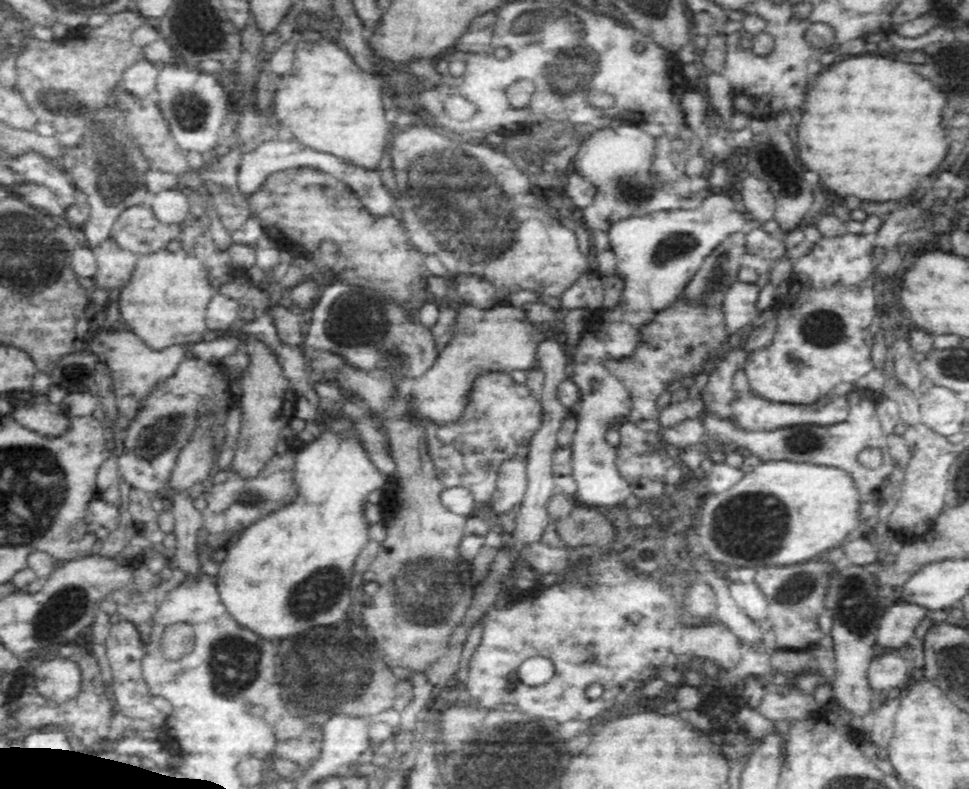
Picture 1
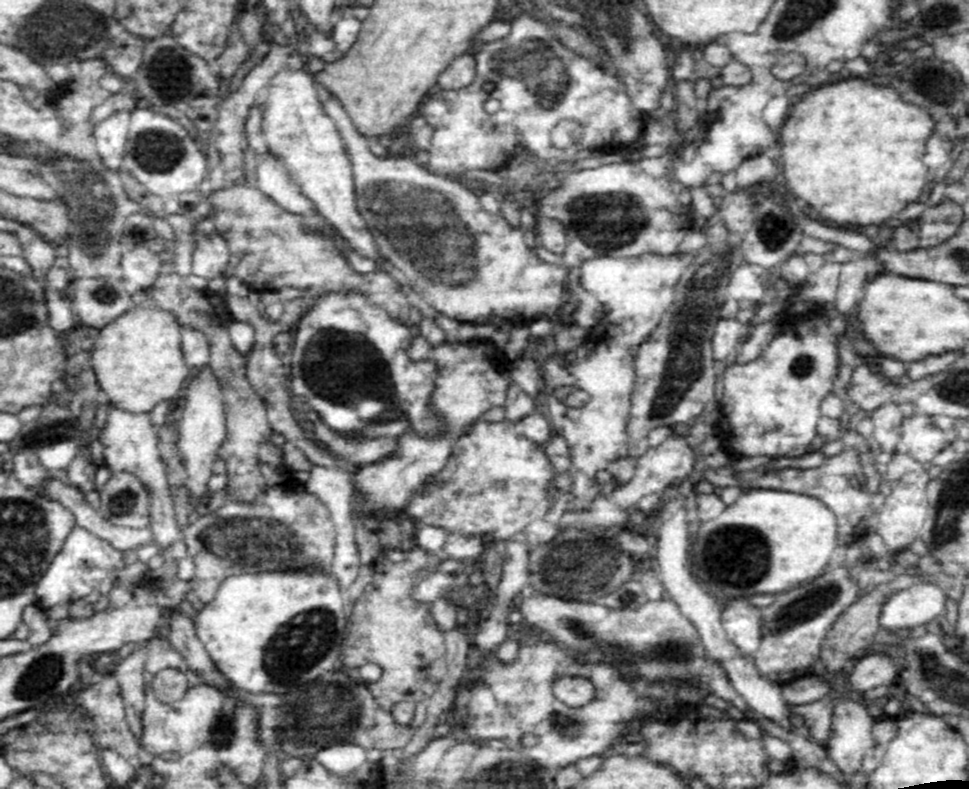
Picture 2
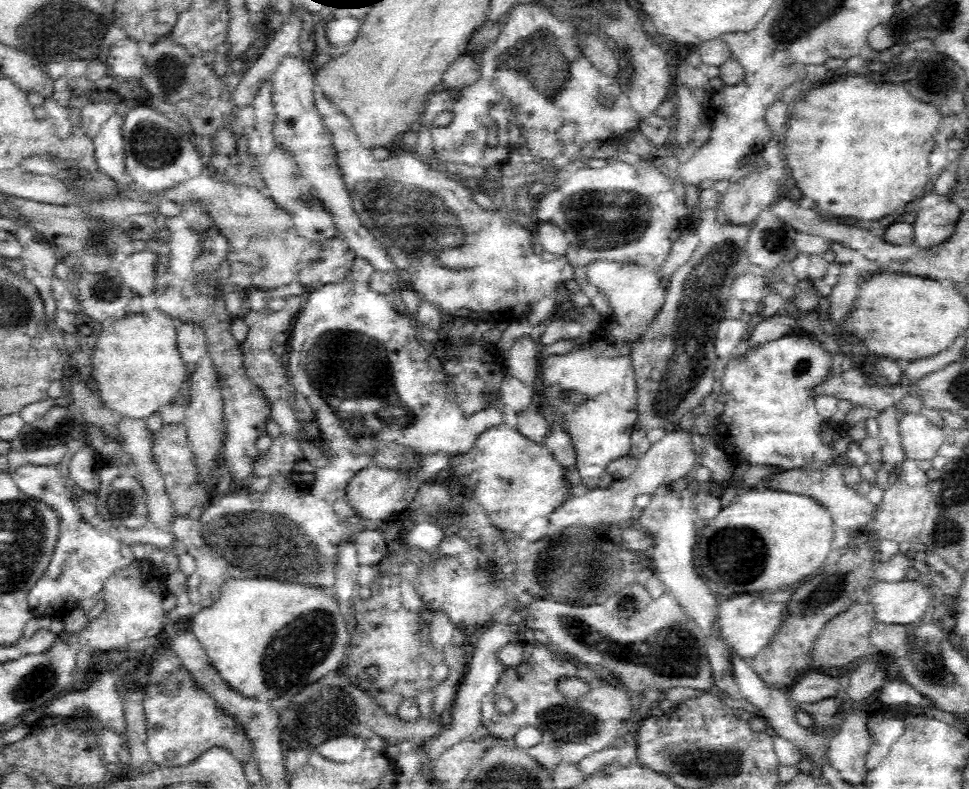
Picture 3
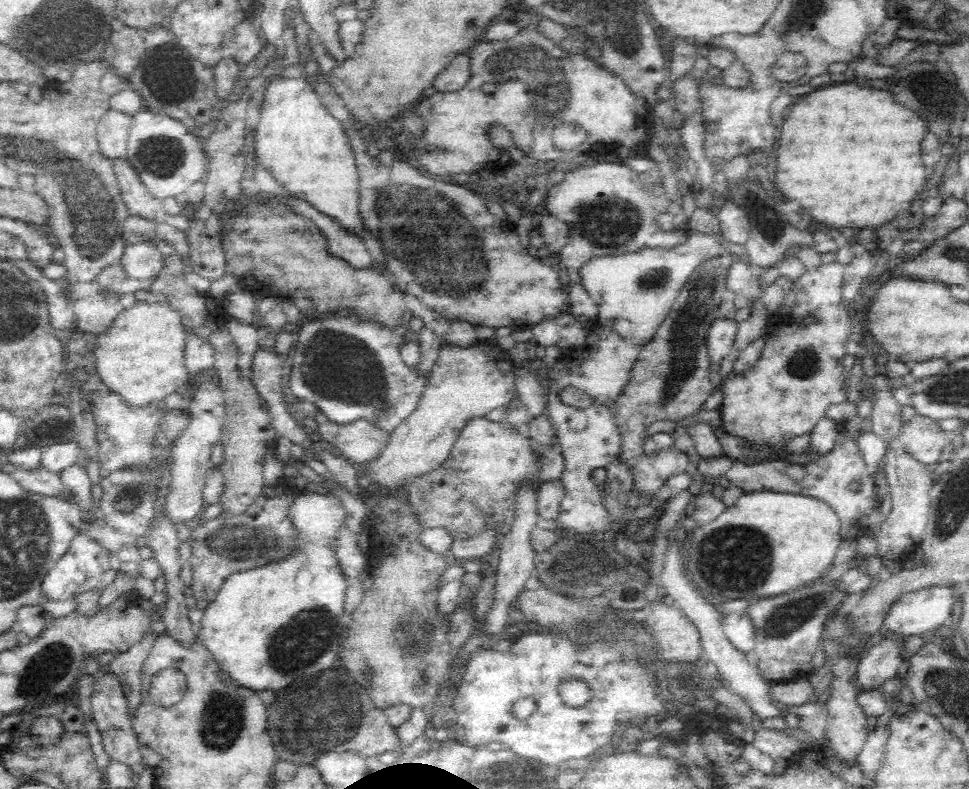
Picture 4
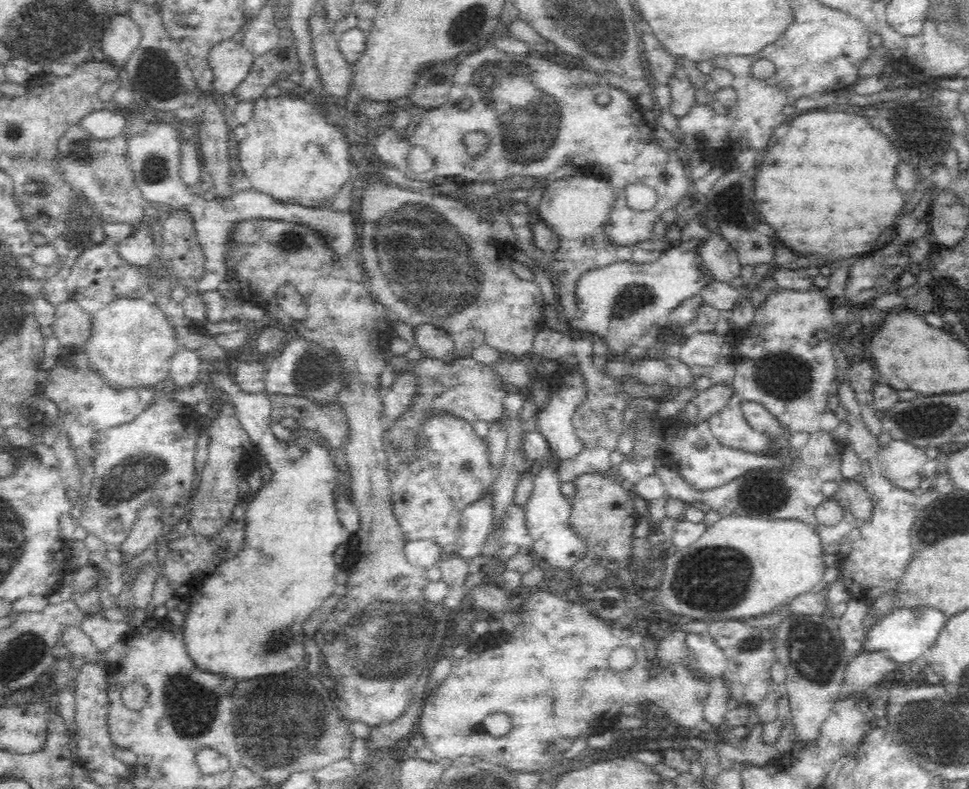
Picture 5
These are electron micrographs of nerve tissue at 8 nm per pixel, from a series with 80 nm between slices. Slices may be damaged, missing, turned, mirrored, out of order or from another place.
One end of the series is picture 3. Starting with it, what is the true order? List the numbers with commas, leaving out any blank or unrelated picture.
3, 2, 4, 1, 5

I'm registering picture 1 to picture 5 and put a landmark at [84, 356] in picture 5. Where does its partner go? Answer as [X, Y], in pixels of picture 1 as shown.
[122, 308]

